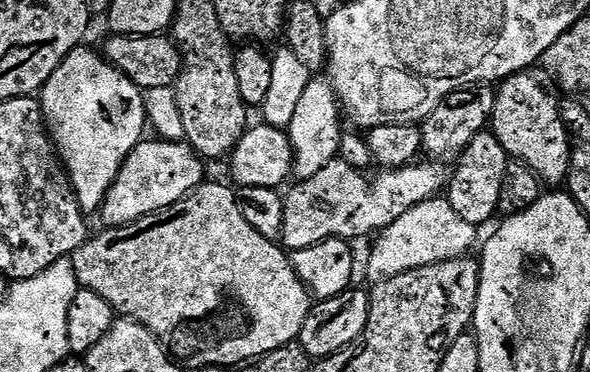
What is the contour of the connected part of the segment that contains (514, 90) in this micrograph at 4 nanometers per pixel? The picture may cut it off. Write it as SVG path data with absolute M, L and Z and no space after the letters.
M518 74L500 81L496 89L491 131L512 159L521 160L535 170L542 185L561 186L569 179L574 150L571 133L561 117L558 97L553 97L535 77L529 75L533 74Z

